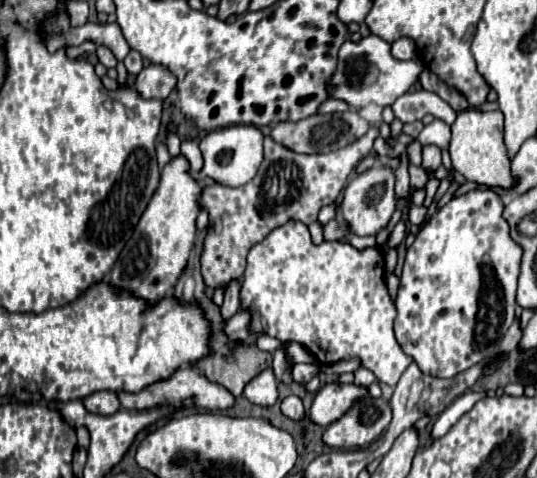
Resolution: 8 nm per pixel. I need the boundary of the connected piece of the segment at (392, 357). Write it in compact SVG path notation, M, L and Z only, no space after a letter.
M287 222L285 226L279 226L277 230L271 230L259 244L255 244L251 250L249 250L249 256L247 256L247 268L245 268L245 274L241 278L241 306L249 308L251 310L251 316L253 316L253 324L251 324L251 336L247 338L247 342L253 342L255 336L259 332L265 332L267 336L273 336L281 342L299 342L319 364L335 364L335 362L341 362L341 360L353 360L353 358L359 358L361 366L371 370L379 382L385 382L389 386L395 386L401 378L401 374L407 370L407 366L413 362L413 358L409 358L395 334L393 334L393 320L395 320L395 302L387 290L387 284L385 284L385 260L383 260L383 252L379 246L371 246L371 248L363 248L363 250L357 250L355 246L351 246L349 242L321 242L321 244L313 244L311 240L311 234L309 234L309 228L303 224L303 222Z

